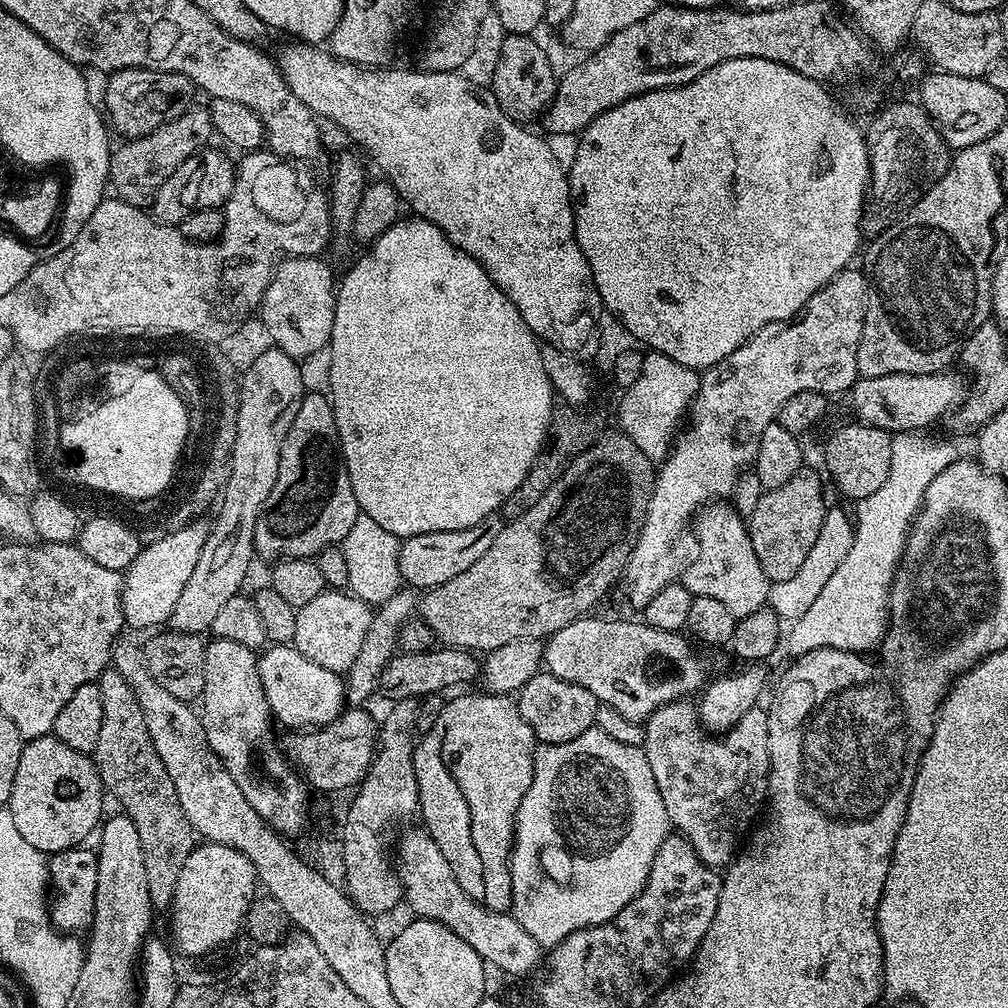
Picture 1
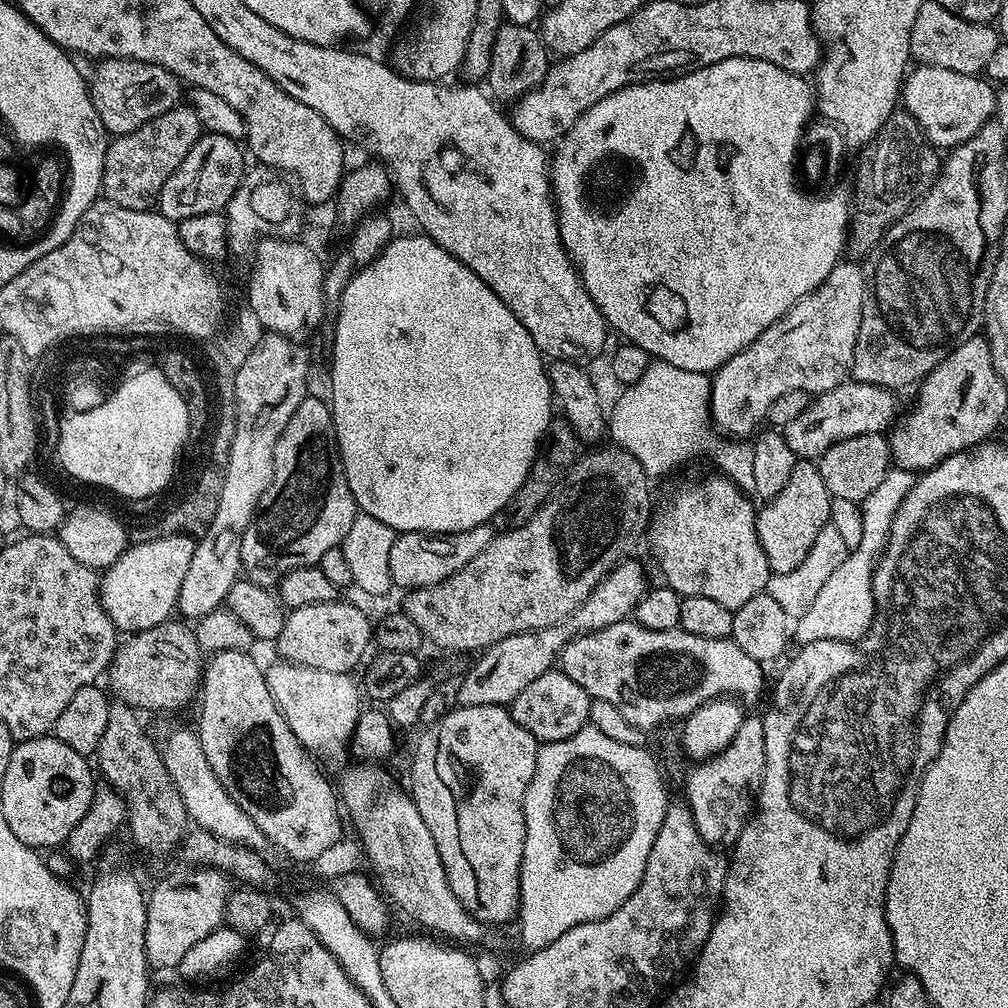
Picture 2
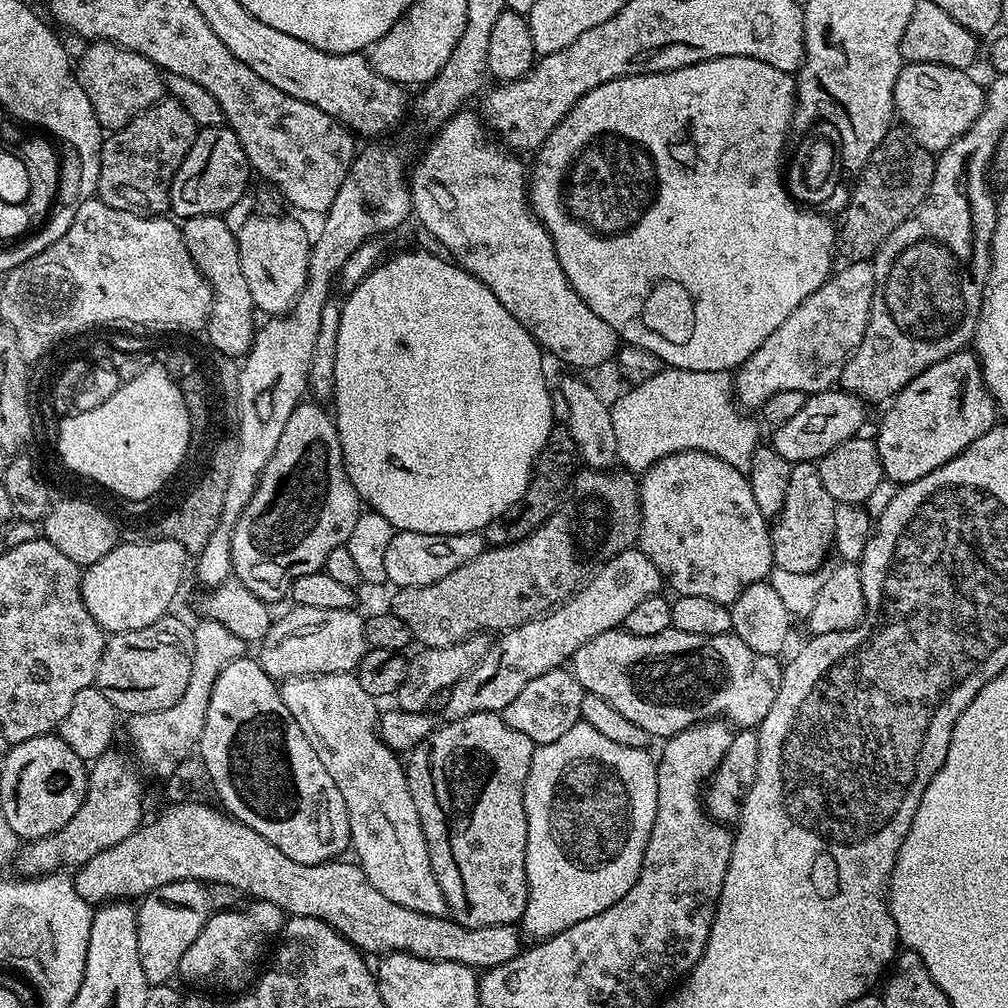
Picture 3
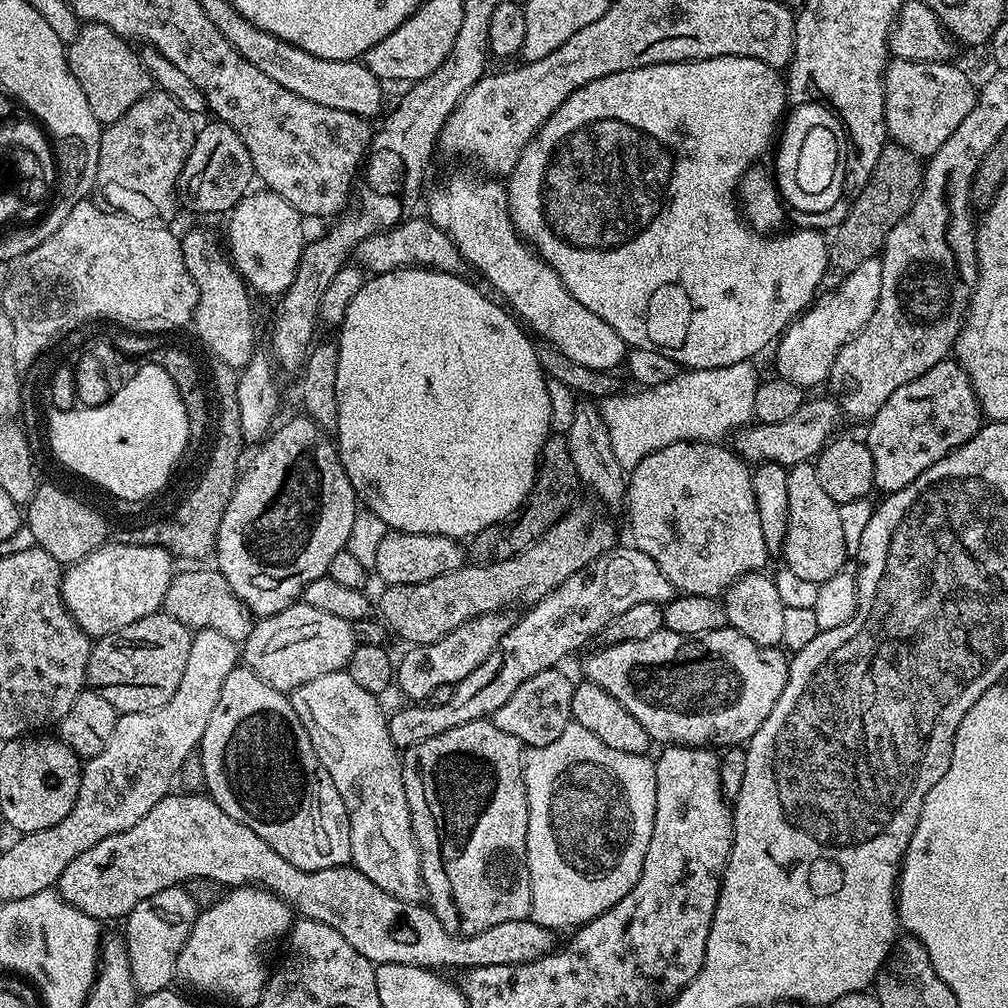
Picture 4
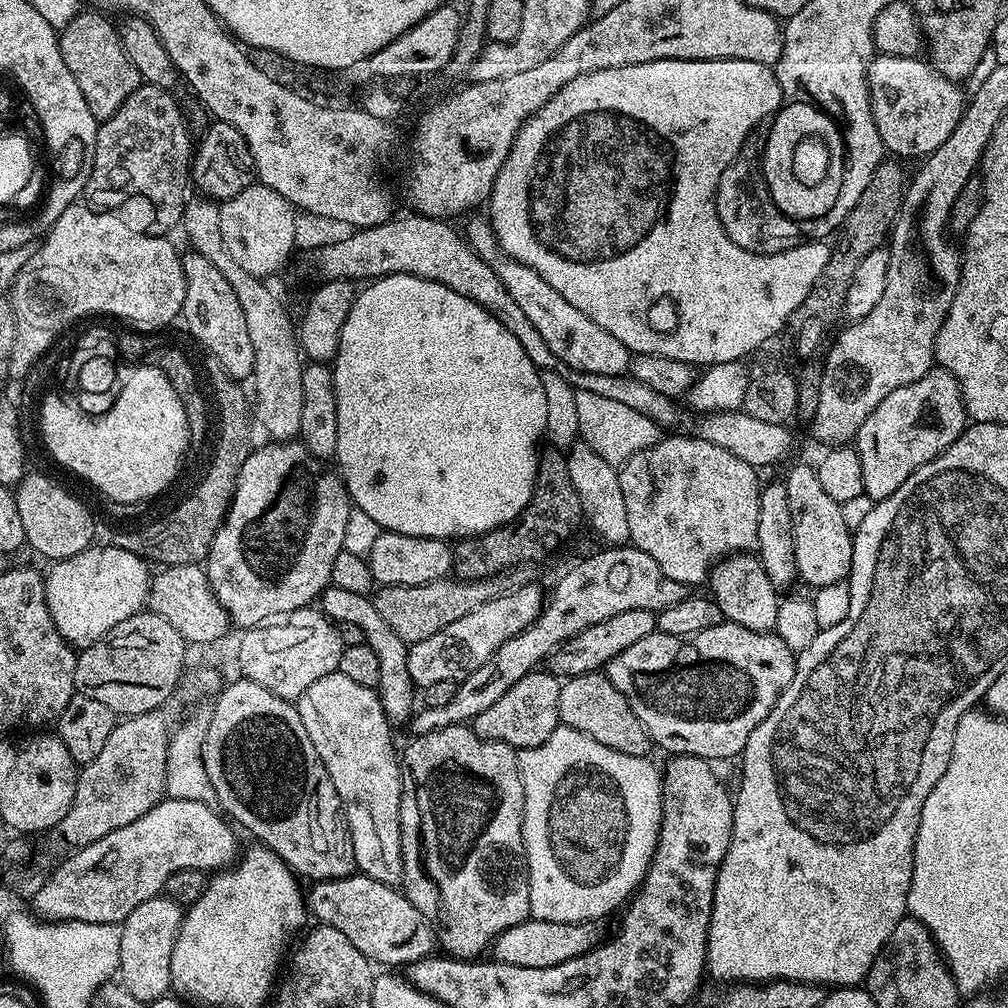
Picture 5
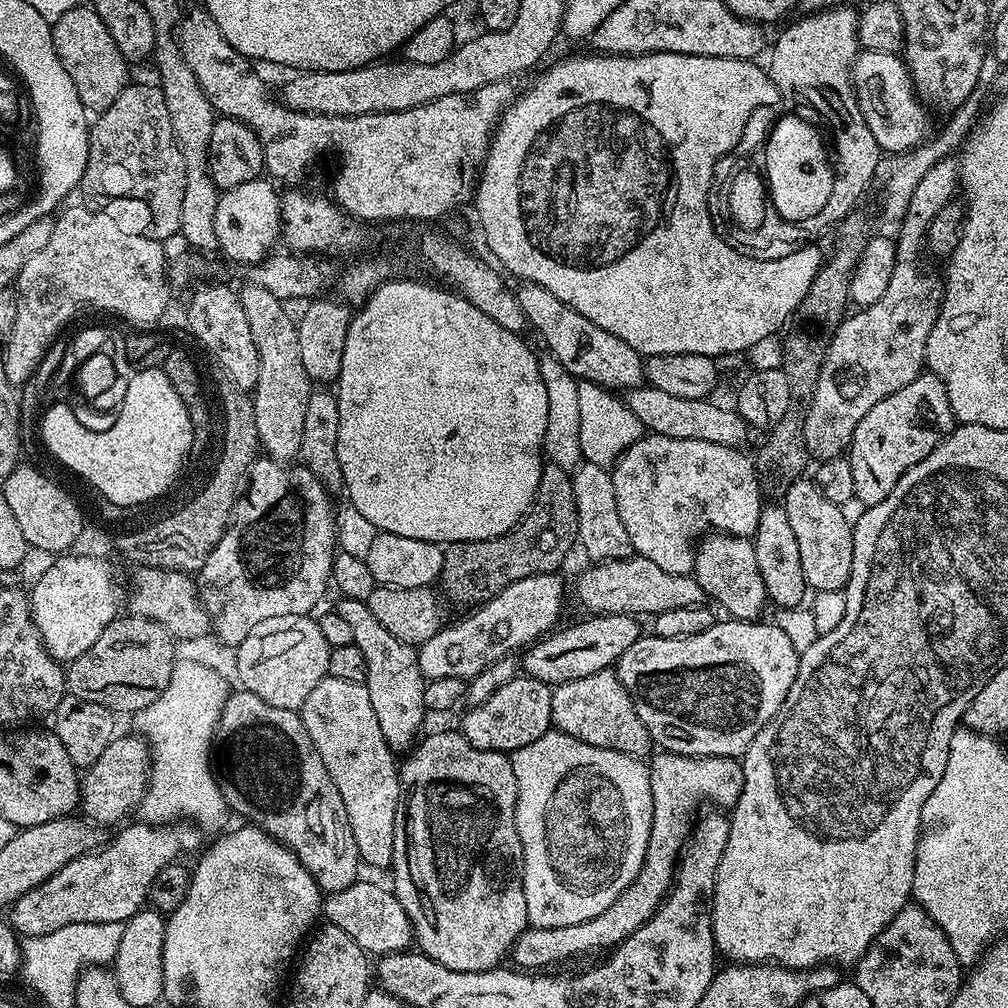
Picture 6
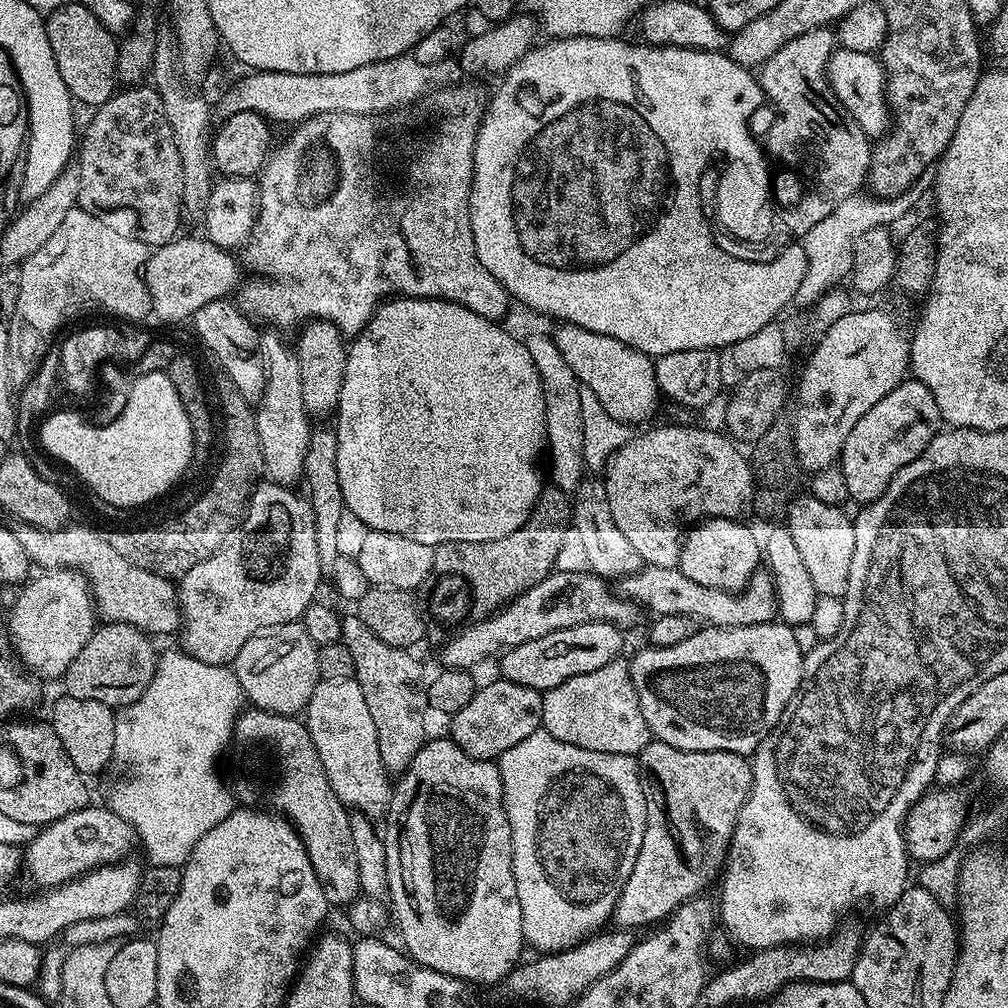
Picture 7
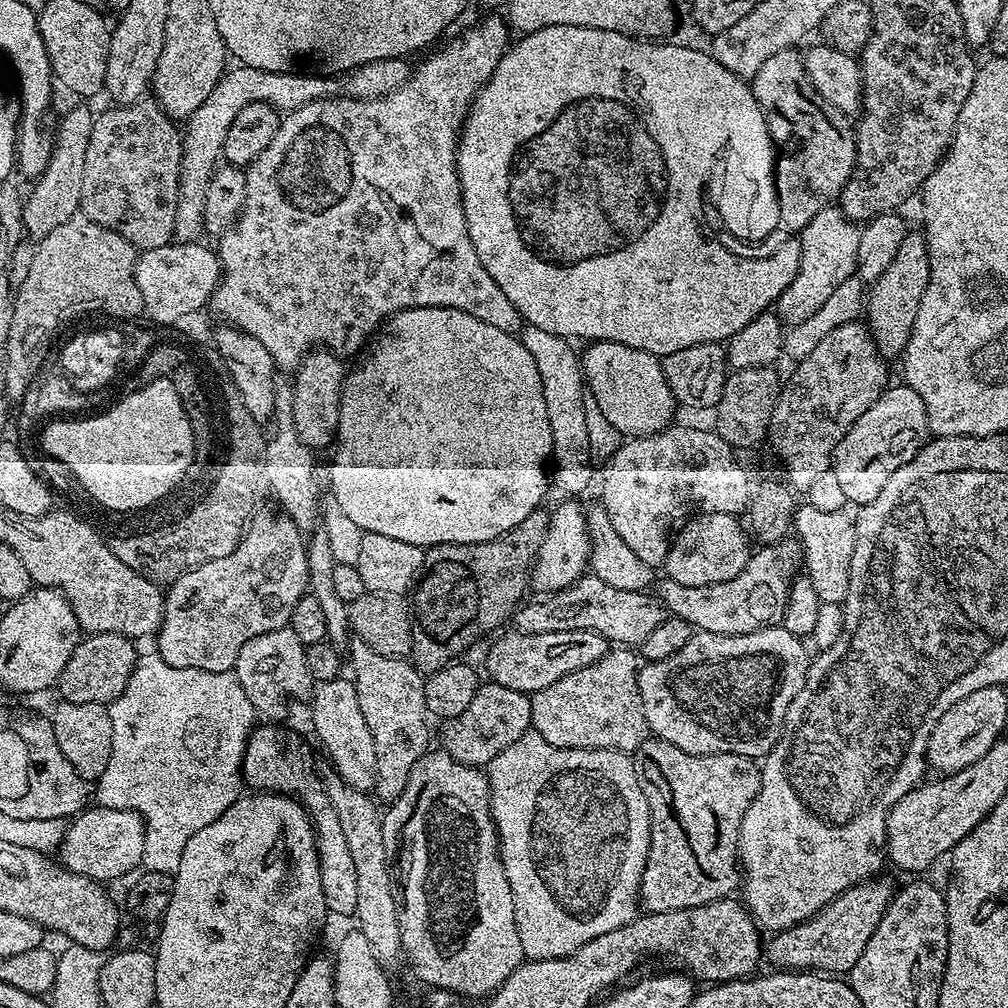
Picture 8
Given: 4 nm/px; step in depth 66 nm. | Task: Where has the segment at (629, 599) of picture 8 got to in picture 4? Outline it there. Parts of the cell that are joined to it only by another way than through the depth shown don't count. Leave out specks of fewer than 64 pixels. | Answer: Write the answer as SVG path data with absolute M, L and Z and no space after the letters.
M507 611L491 612L458 626L458 630L450 630L450 634L438 638L438 642L411 645L407 649L409 652L395 665L395 687L400 687L401 694L408 696L404 698L409 701L424 702L438 686L455 686L459 680L466 678L466 674L478 670L478 666L482 666L490 654L494 654L500 639L512 629L514 620L508 616L511 615Z

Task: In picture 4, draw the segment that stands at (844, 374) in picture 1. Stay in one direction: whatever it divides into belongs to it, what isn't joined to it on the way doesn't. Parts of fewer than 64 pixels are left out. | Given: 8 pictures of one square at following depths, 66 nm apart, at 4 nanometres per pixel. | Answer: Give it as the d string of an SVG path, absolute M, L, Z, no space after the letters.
M874 255L866 258L862 266L850 270L848 277L837 288L817 295L814 303L785 328L774 345L775 375L799 384L805 390L811 390L815 384L823 385L830 374L830 366L834 366L834 358L838 358L838 350L856 339L866 322L870 322L870 314L874 314L881 294L882 262L879 255Z

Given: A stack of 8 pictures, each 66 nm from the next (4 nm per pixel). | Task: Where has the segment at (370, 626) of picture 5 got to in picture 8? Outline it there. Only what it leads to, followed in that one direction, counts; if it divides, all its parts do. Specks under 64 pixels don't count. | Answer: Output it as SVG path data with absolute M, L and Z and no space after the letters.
M353 639L351 650L350 676L356 686L362 718L366 718L366 726L370 726L370 734L374 738L374 796L377 801L391 802L398 798L398 794L402 794L402 790L406 790L406 782L410 782L410 770L414 770L414 762L418 762L418 758L422 758L430 748L430 713L424 693L425 677L407 659L378 654L378 650L370 650L370 646L366 646L366 642L361 640Z

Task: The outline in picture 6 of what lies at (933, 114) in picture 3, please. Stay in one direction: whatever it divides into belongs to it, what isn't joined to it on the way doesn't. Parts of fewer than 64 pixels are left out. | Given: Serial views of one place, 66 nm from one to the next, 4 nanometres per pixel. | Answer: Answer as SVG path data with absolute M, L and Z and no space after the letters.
M861 51L857 55L855 64L852 65L852 86L856 90L856 103L862 110L862 118L866 118L866 126L870 126L870 134L874 134L874 142L878 142L881 153L911 152L913 148L920 147L929 139L930 133L933 131L932 120L928 117L929 109L917 96L916 88L912 84L912 76L897 53L878 54L877 52Z

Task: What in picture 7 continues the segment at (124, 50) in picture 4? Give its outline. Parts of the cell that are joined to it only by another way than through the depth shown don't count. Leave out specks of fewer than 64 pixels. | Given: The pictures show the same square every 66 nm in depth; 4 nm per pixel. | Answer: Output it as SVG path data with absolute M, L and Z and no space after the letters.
M65 2L60 8L47 13L46 23L50 50L54 50L54 62L58 62L58 74L66 82L66 90L77 105L92 104L99 106L106 103L118 90L116 74L117 37L86 10L79 2Z

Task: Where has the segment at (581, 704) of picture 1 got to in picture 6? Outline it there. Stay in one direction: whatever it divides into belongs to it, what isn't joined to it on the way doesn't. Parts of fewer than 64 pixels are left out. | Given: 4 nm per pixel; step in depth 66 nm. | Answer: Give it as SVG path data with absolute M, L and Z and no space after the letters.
M518 674L506 686L494 690L486 702L473 705L460 726L461 735L466 737L475 749L494 750L511 754L522 746L530 746L542 738L553 727L552 723L553 685L538 682L534 678Z

